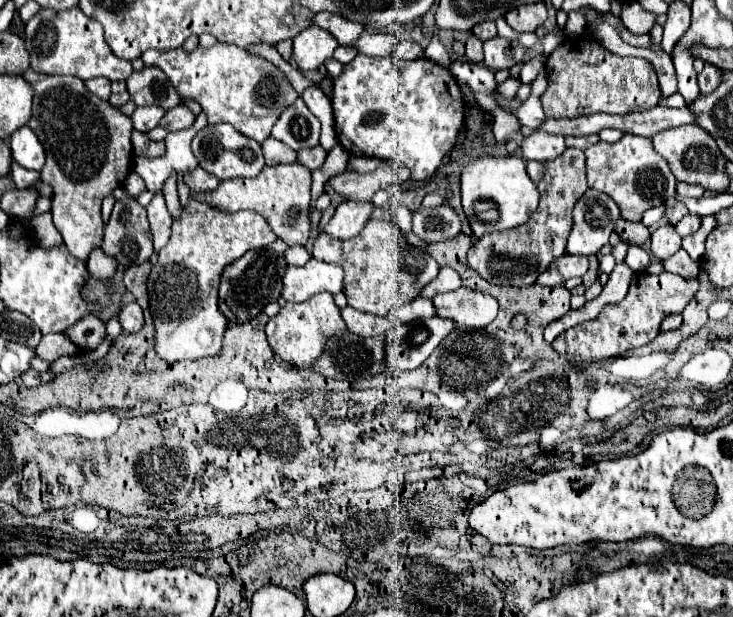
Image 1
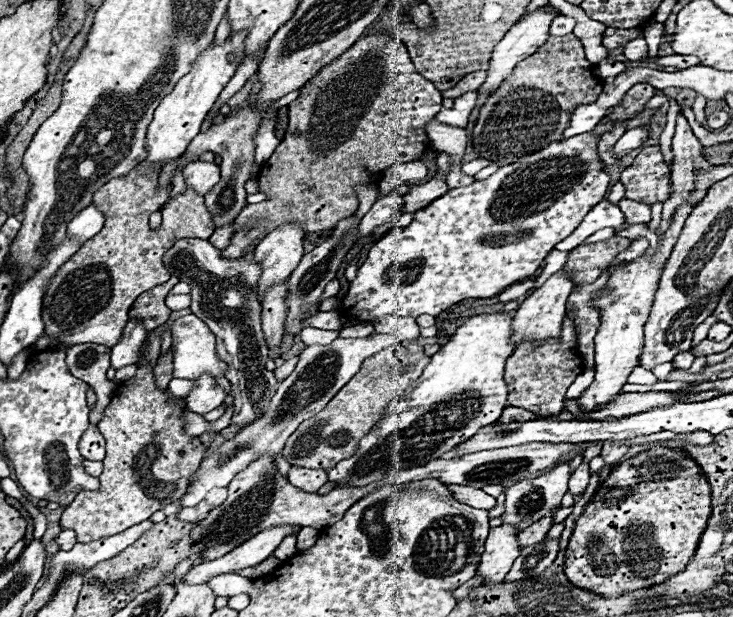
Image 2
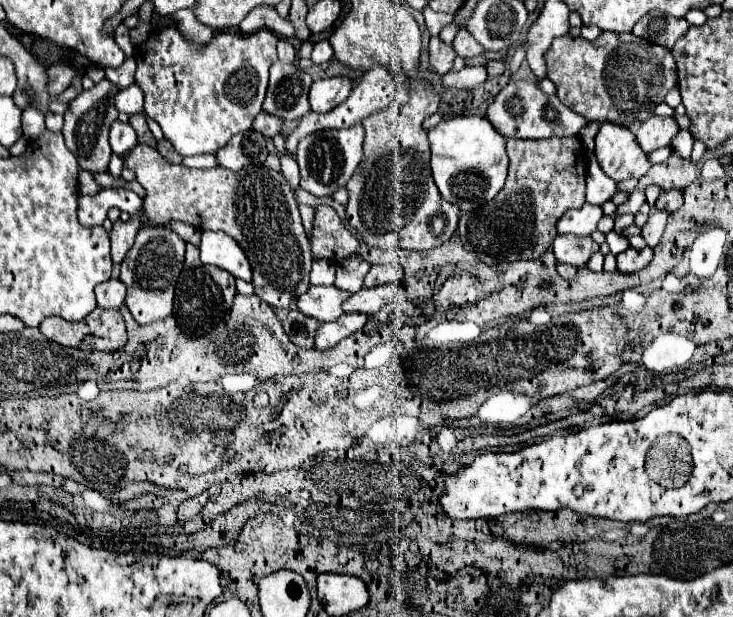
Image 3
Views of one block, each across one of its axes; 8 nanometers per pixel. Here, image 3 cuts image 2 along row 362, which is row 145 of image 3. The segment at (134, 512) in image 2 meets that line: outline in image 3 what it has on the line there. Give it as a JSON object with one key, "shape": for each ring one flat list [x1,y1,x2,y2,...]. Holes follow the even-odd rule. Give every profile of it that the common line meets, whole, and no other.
{"shape":[[138,144,130,152,126,166,134,170,136,180,146,192,142,210,152,224,166,226,178,220,196,226,198,214,202,230,222,230,232,236,248,256,254,294,264,302,274,308,288,308,292,298,308,290,308,274,314,260,310,240,306,240,294,192,280,172,266,166,244,166,240,172,222,166,208,170,186,168,184,164,164,160,156,148,144,144]]}

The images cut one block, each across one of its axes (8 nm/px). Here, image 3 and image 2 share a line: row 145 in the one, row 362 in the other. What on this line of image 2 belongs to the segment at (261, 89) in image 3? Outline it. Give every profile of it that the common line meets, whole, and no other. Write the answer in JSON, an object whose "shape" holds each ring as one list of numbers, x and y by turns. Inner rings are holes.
{"shape":[[194,314,182,316,172,324,174,378,198,380,202,374,226,376,226,362,216,354,216,336]]}

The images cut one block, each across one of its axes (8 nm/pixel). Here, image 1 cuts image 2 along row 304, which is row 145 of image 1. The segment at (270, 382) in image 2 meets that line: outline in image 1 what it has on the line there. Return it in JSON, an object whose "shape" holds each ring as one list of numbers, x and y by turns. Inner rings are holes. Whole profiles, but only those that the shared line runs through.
{"shape":[[214,124,214,126,206,126,206,128,198,130,192,140,192,152,194,152,200,168,204,168,206,172,214,174,220,180,252,178,252,176,260,174,260,170,264,168,264,156,262,156,260,144,246,138,230,124]]}

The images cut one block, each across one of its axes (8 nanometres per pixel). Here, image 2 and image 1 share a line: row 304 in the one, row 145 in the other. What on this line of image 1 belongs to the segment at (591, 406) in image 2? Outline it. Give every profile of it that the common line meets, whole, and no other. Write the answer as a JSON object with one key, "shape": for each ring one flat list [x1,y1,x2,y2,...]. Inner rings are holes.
{"shape":[[624,134,616,142,598,142,586,148,586,174,588,188,608,194,618,204,624,220,642,220,644,210,658,206,676,194,676,178,672,176,668,162,656,154,650,138,644,136]]}

